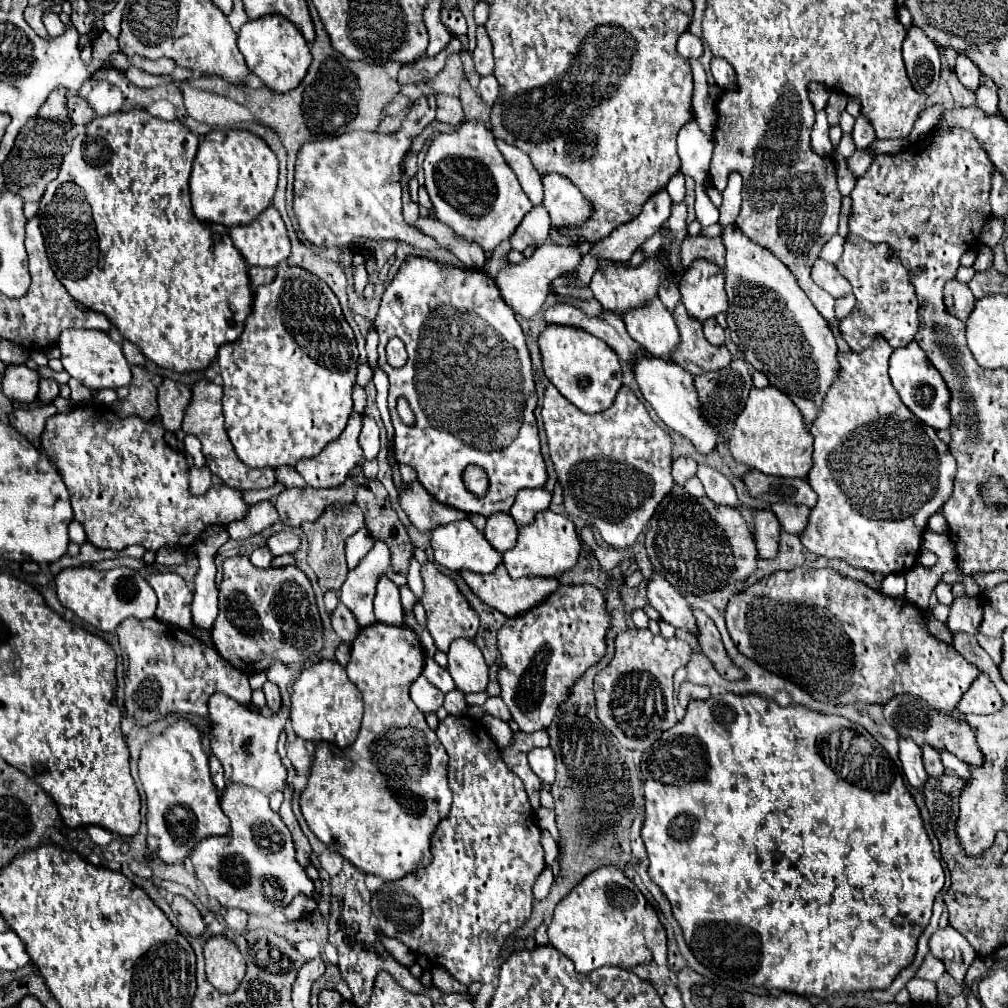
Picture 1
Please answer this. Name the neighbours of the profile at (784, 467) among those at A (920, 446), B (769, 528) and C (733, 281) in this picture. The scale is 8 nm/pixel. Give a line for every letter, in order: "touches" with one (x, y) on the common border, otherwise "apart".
A: touches (812, 450)
B: apart
C: touches (791, 401)

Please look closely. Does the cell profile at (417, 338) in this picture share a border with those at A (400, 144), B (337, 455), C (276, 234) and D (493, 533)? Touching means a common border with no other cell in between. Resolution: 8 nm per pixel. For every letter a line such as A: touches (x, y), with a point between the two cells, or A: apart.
A: touches (422, 254)
B: apart
C: apart
D: touches (497, 511)

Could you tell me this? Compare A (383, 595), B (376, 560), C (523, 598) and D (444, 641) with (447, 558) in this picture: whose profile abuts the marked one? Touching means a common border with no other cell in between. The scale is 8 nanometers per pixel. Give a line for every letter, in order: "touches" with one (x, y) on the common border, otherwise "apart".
A: apart
B: apart
C: touches (477, 571)
D: touches (440, 567)

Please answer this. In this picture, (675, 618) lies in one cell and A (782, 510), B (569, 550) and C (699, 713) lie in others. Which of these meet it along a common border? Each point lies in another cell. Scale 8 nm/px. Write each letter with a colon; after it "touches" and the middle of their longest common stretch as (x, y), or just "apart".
A: apart
B: apart
C: apart

